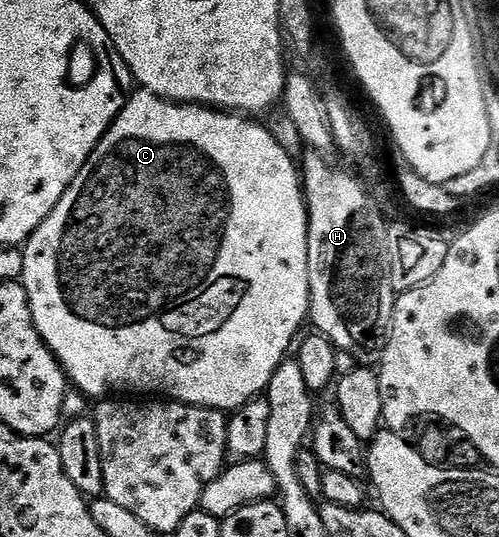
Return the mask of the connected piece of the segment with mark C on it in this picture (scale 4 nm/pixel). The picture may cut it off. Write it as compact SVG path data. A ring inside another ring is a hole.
M136 90L128 98L127 104L124 105L121 113L115 118L113 125L97 145L97 149L93 149L89 161L81 169L81 173L77 173L77 177L69 185L69 189L61 197L61 201L55 206L53 213L49 213L49 217L45 217L43 224L31 234L30 239L27 240L21 251L23 256L21 282L24 289L27 290L35 328L38 329L41 337L46 341L47 348L55 354L59 364L63 366L74 390L83 392L92 401L114 396L116 394L114 391L136 391L139 394L136 396L139 397L162 397L167 401L192 403L198 407L212 407L218 411L228 413L238 411L250 399L262 396L266 392L273 373L288 358L287 350L290 349L291 342L293 342L292 347L296 342L295 334L298 333L299 326L302 325L303 319L305 323L308 318L311 294L309 293L309 261L307 260L307 204L301 186L301 175L297 170L296 160L291 159L289 153L285 153L285 149L281 149L281 145L277 145L277 141L271 136L270 130L264 124L262 127L259 123L262 122L252 121L239 113L228 113L210 107L200 107L193 103L171 103L168 99L157 97L151 91Z

